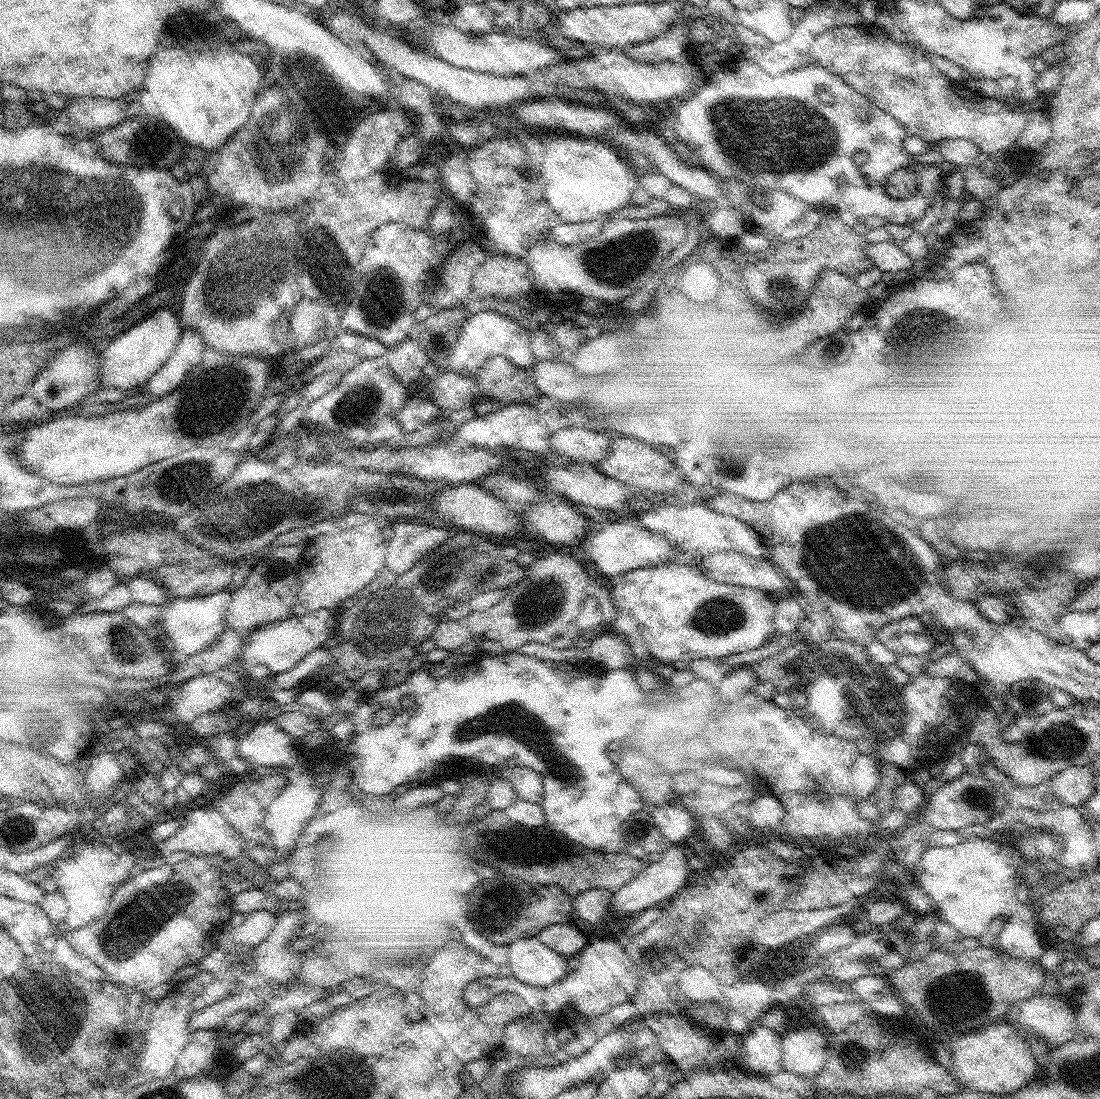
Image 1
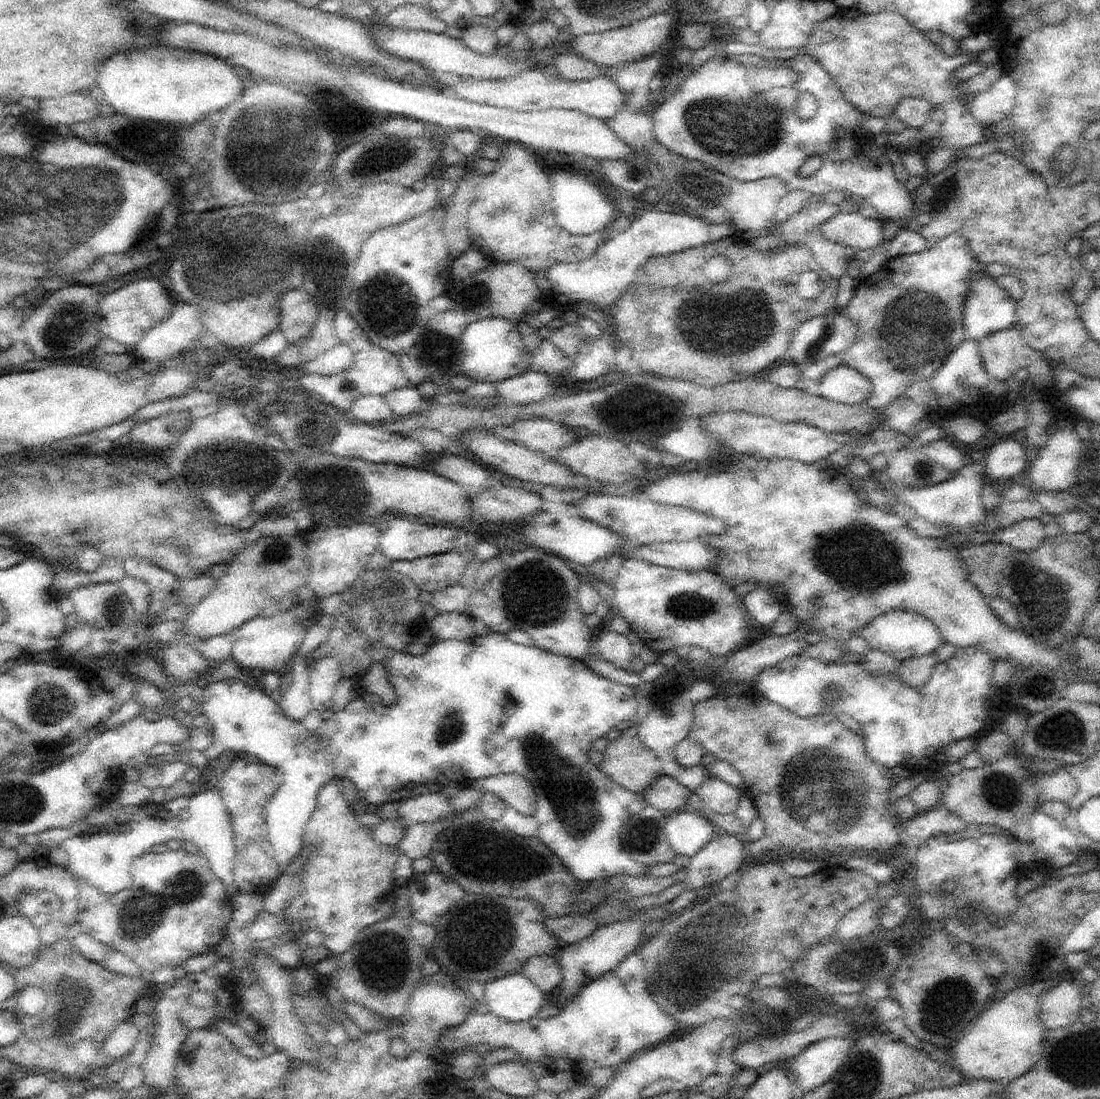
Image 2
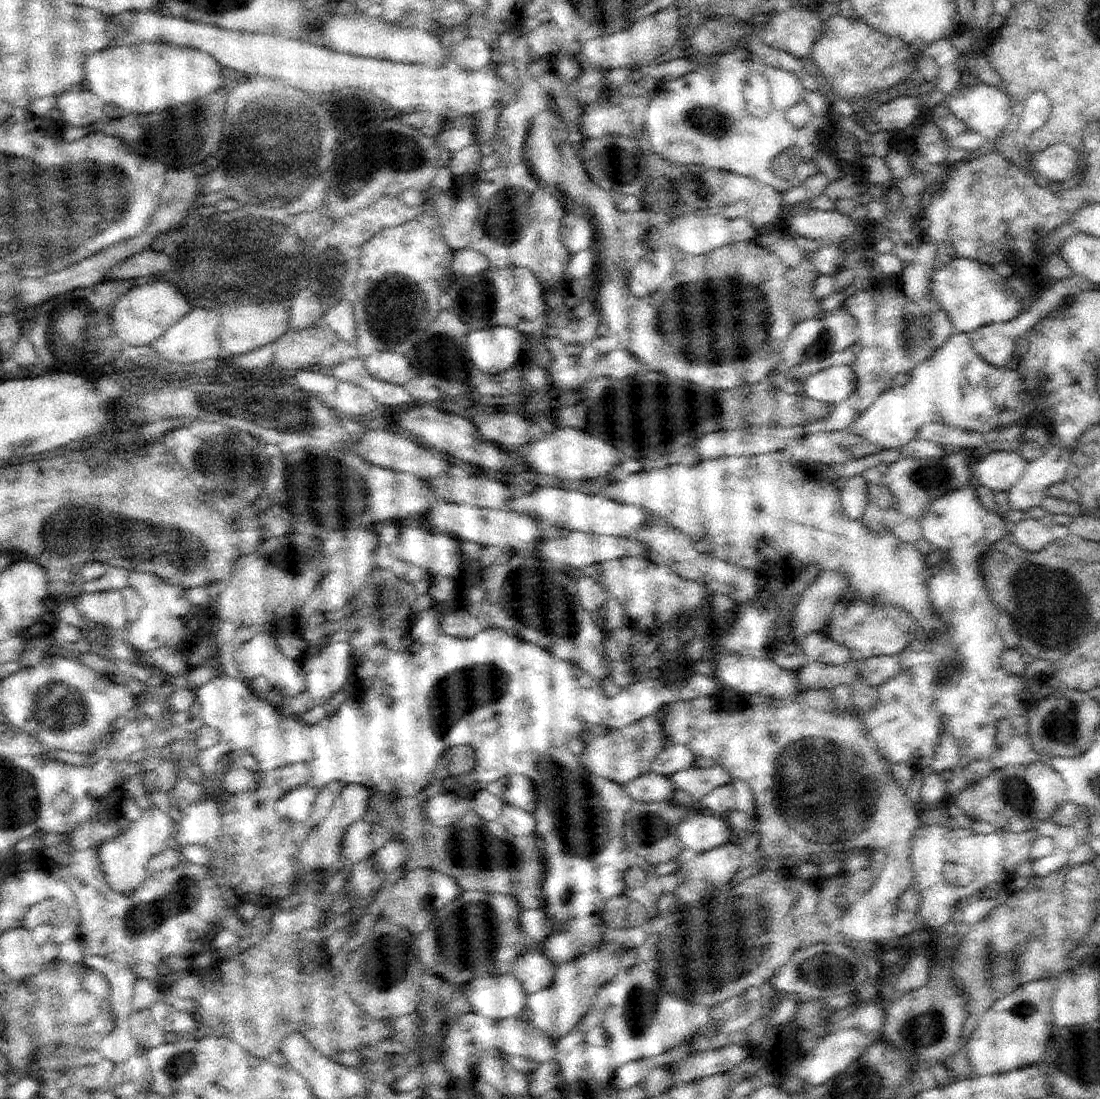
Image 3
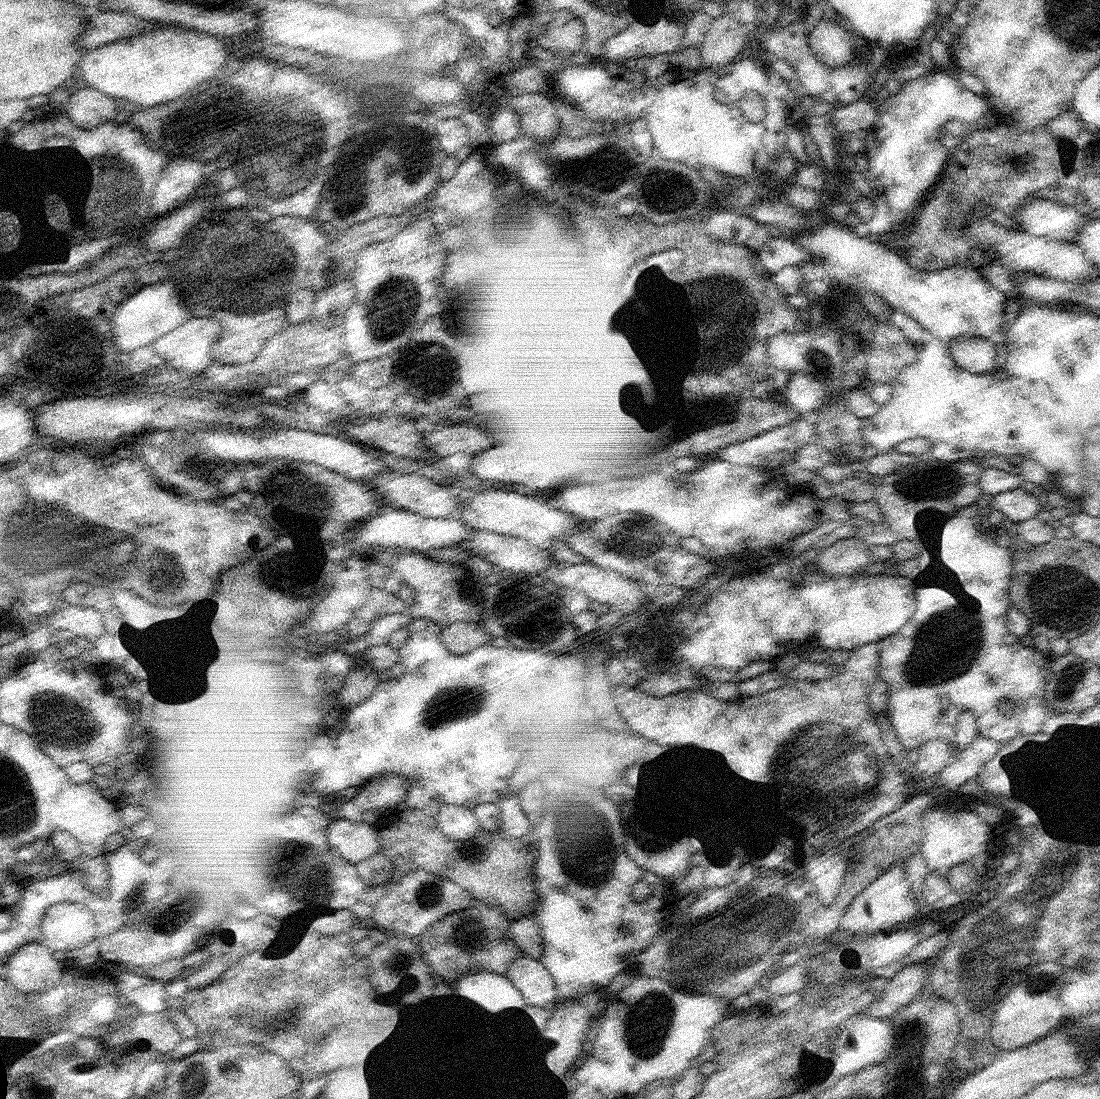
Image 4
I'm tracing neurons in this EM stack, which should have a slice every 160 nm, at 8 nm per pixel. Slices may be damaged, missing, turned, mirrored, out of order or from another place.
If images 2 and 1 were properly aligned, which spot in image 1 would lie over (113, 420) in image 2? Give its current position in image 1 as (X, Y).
(127, 472)

